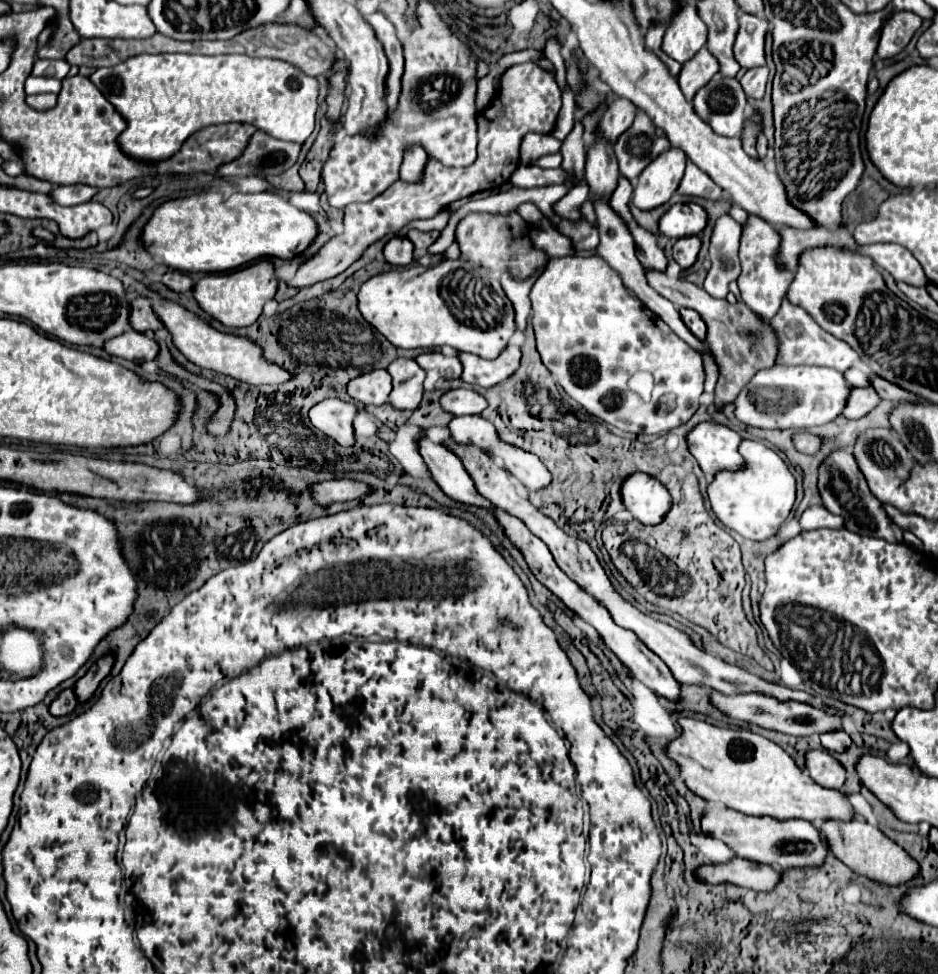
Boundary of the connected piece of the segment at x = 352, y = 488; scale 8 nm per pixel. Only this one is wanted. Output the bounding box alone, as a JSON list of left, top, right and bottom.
[310,480,370,506]

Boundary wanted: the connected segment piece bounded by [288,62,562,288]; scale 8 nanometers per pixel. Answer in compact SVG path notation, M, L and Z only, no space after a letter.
M532 62L510 66L500 78L498 96L492 100L492 104L486 110L482 110L476 116L478 158L474 164L466 168L454 168L454 166L444 166L436 158L428 156L420 182L396 180L394 186L388 186L384 194L378 194L372 202L346 206L344 232L330 238L314 258L306 260L288 284L294 288L306 288L306 286L312 286L314 282L322 282L330 276L336 276L344 272L356 258L360 258L362 252L372 242L384 238L386 234L398 234L404 226L408 226L414 220L432 218L460 198L502 186L504 182L510 180L512 172L518 168L522 138L528 132L550 134L556 126L560 106L562 106L560 88L556 78L550 72L542 70L540 66Z

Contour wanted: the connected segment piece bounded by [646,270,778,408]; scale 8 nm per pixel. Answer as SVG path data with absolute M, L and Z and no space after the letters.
M650 270L646 272L646 278L658 294L674 302L676 308L692 308L696 310L702 320L706 322L706 342L716 356L716 362L720 364L720 378L716 384L716 396L714 402L718 408L722 408L724 402L732 402L742 388L752 380L752 376L762 368L772 368L778 358L778 336L774 334L774 328L764 322L758 314L754 314L744 302L730 304L728 300L712 298L704 288L698 288L692 282L680 280L680 278L668 278L664 272Z

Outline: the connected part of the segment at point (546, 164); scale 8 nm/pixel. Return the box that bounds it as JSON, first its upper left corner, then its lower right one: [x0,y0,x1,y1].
[532,152,562,168]

